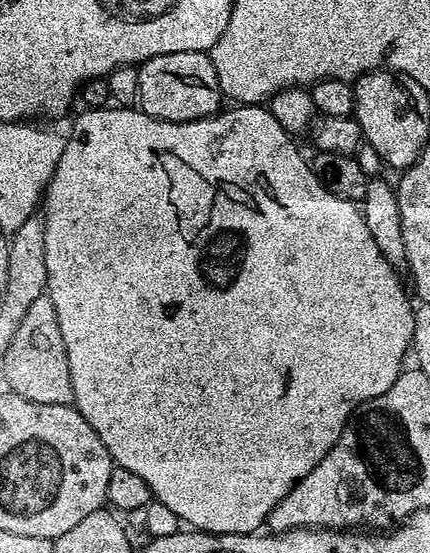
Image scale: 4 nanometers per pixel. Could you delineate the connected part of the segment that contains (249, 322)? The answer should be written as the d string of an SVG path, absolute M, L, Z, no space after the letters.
M233 105L222 109L216 115L208 115L206 119L196 119L186 123L172 123L151 117L147 112L133 107L95 107L82 110L82 115L73 123L73 128L67 131L63 157L59 157L59 165L55 173L49 178L49 186L45 188L43 196L43 218L45 232L43 245L45 246L45 260L47 261L47 294L51 305L55 305L55 315L59 317L59 329L63 333L63 343L67 349L67 365L71 369L71 385L73 386L73 403L77 411L85 416L87 425L99 433L105 440L107 453L111 453L114 464L123 469L137 471L143 481L147 481L147 489L151 489L154 497L159 497L160 502L167 503L173 513L181 519L182 524L192 524L196 530L207 531L210 535L252 535L262 530L263 524L268 520L271 509L287 497L287 493L323 457L327 457L329 450L336 445L343 429L349 423L349 418L356 411L357 406L371 401L371 397L379 397L379 393L387 393L391 385L401 376L406 366L405 354L411 351L413 335L411 332L411 316L414 314L414 304L409 304L409 299L401 288L401 279L398 268L392 267L379 253L379 245L375 245L375 237L367 233L367 221L363 217L361 207L354 200L344 199L331 193L318 181L313 172L310 160L301 156L301 151L296 147L294 136L275 121L275 117L265 105Z

